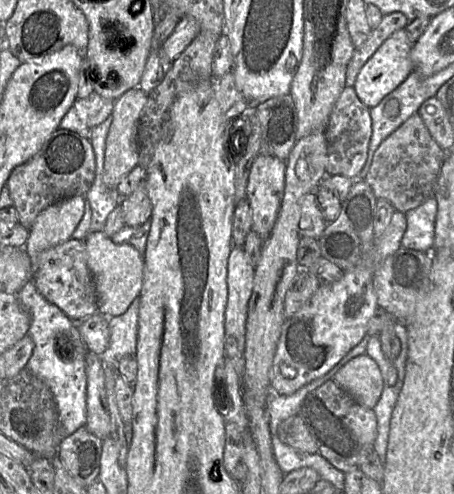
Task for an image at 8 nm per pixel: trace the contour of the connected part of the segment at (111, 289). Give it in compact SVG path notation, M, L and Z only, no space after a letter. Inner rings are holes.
M90 232L85 239L87 265L95 285L98 313L105 316L124 314L139 296L143 284L144 257L130 244L115 244L104 232Z

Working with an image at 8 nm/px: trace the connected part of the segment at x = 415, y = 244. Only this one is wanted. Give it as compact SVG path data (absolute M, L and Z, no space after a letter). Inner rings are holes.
M431 197L417 208L406 212L407 229L401 240L401 247L433 252L437 210L437 200Z

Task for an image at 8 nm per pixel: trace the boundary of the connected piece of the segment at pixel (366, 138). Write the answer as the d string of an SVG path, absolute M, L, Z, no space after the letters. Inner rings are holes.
M346 86L331 111L326 130L326 175L344 175L356 180L367 157L372 136L370 108L362 103L353 87Z

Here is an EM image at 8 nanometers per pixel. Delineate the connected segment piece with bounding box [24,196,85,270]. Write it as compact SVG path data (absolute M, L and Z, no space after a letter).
M73 196L62 199L39 213L24 249L30 256L35 269L35 260L47 249L71 239L84 213L85 197Z

